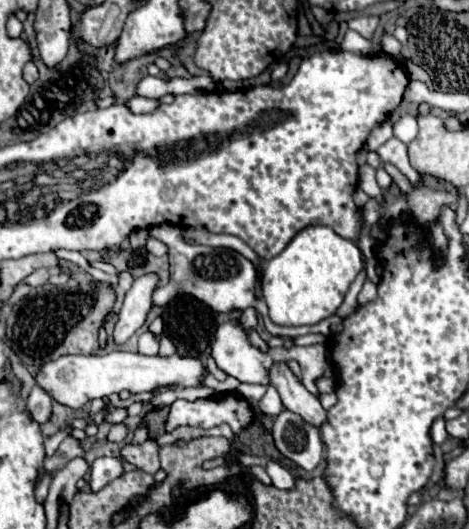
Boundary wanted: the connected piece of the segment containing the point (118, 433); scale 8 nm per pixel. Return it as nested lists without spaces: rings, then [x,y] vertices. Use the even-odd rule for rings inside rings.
[[[119,423],[119,425],[111,425],[109,433],[107,433],[107,439],[111,443],[121,443],[127,435],[129,435],[129,427],[125,423]]]

